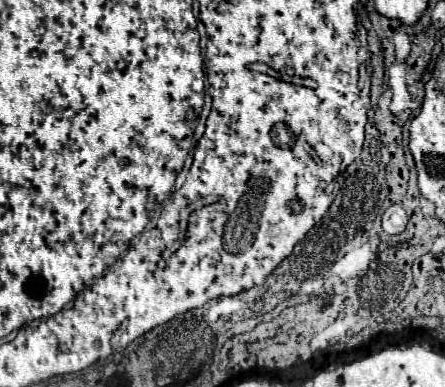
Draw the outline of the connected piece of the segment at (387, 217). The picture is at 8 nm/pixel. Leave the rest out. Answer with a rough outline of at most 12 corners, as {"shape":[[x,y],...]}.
{"shape":[[391,204],[383,214],[383,230],[401,234],[407,214],[401,204]]}

